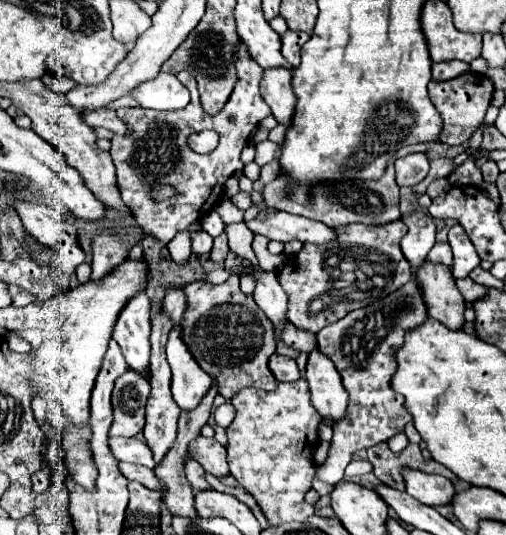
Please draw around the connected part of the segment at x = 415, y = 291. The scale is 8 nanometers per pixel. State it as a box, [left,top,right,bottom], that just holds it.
[316,279,428,483]

